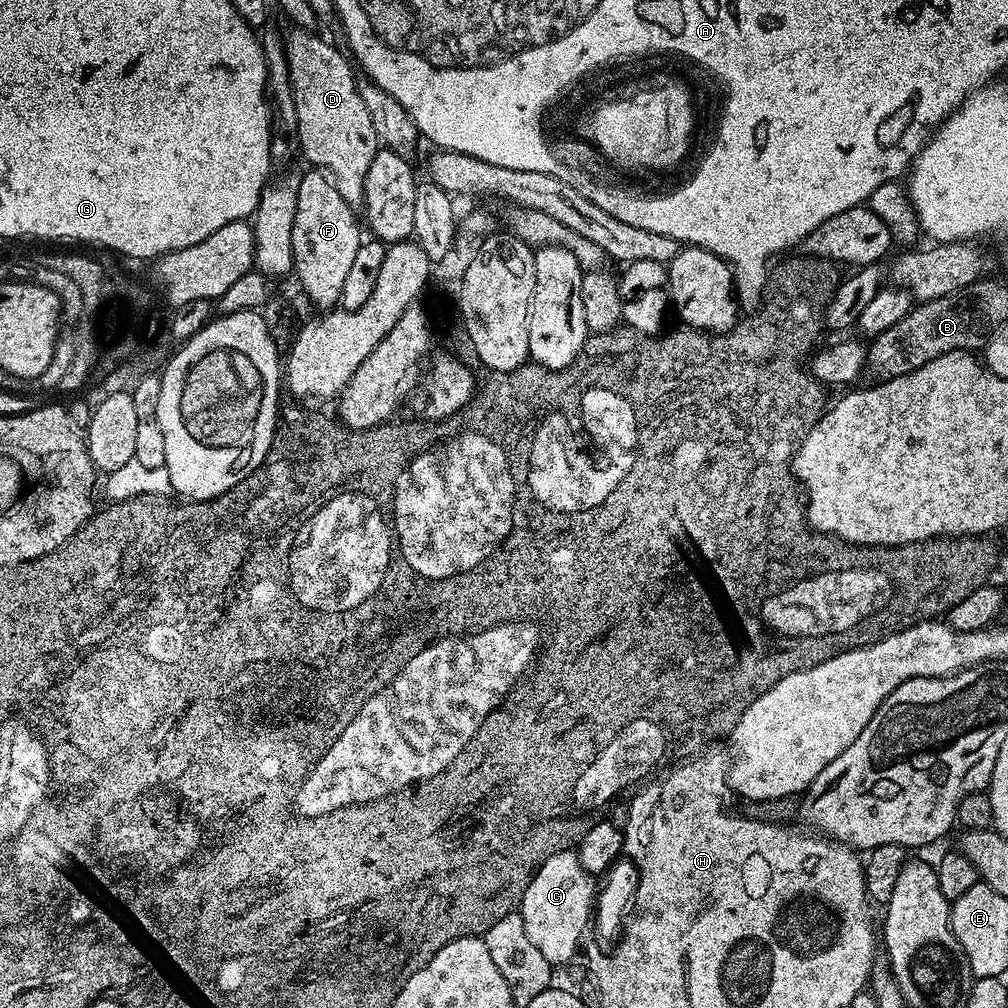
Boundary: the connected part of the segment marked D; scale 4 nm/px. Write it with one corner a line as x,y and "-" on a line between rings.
293,27
291,31
292,33
284,40
284,54
288,59
288,73
296,107
296,139
299,155
304,155
312,163
309,165
313,169
327,175
338,190
338,194
342,194
344,201
353,210
363,209
366,204
364,175
366,170
370,170
370,162
374,162
378,141
374,122
370,122
370,110
366,110
366,102
362,102
357,77
352,77
353,61
343,51
340,53
330,41
315,36
317,34
315,31
300,27

